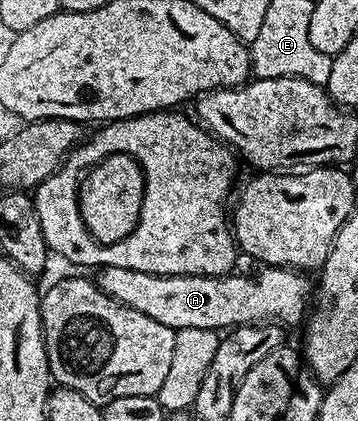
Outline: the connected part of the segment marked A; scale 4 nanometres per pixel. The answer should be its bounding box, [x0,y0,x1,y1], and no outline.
[94,265,314,333]

